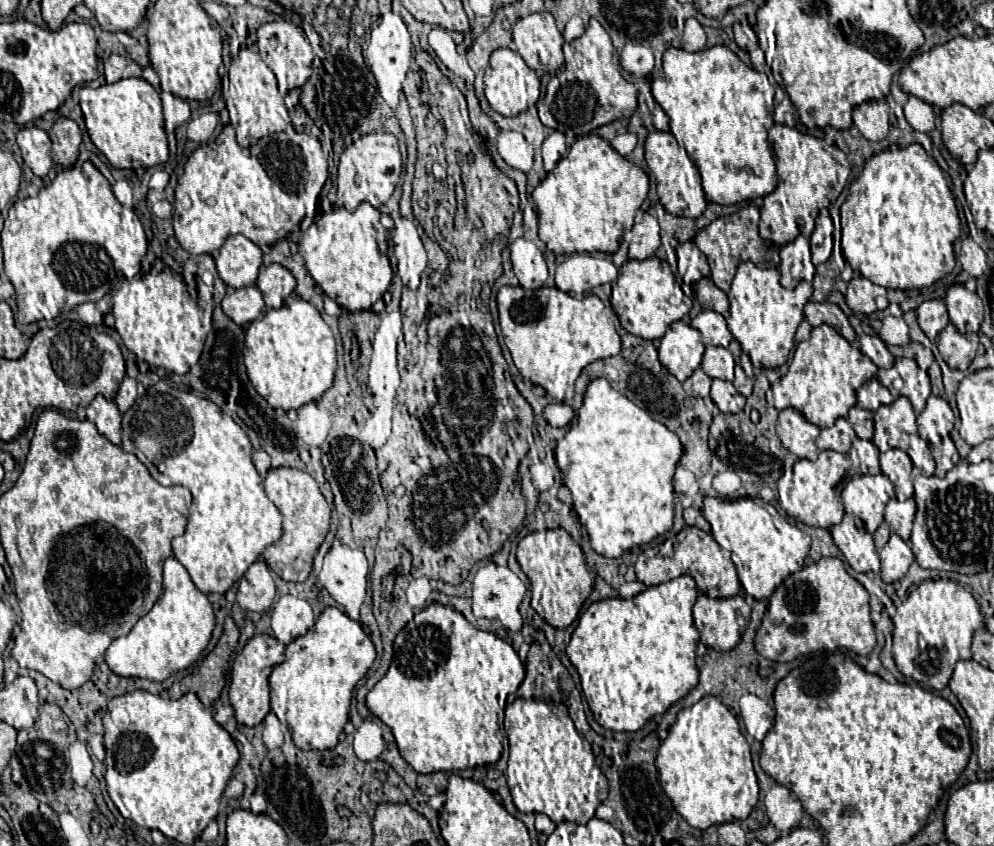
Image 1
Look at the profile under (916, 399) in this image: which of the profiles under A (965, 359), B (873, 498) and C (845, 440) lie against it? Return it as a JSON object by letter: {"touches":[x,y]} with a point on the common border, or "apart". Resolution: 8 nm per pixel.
{"A":"apart","B":"apart","C":"apart"}

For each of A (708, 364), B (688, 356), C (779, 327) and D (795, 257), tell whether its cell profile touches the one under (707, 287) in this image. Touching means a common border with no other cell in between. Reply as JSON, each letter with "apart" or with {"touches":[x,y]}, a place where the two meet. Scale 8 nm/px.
{"A":"apart","B":"apart","C":{"touches":[729,305]},"D":"apart"}

